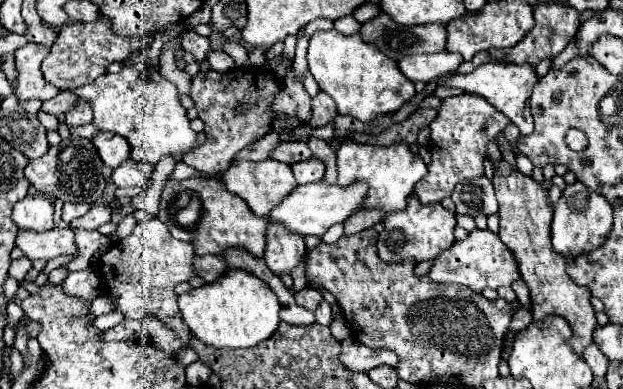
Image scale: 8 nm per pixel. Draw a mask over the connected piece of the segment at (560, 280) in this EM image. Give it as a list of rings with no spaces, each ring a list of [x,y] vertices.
[[[501,161],[499,167],[495,169],[493,185],[499,201],[499,237],[517,259],[521,279],[529,287],[533,321],[539,323],[549,315],[565,317],[573,331],[573,337],[569,339],[573,343],[573,351],[579,357],[583,357],[583,351],[595,343],[593,341],[593,331],[597,327],[595,309],[589,303],[591,299],[589,289],[577,285],[567,275],[569,261],[555,253],[551,247],[553,209],[547,205],[547,189],[537,185],[531,177],[525,177],[523,173],[511,169],[505,161]]]

